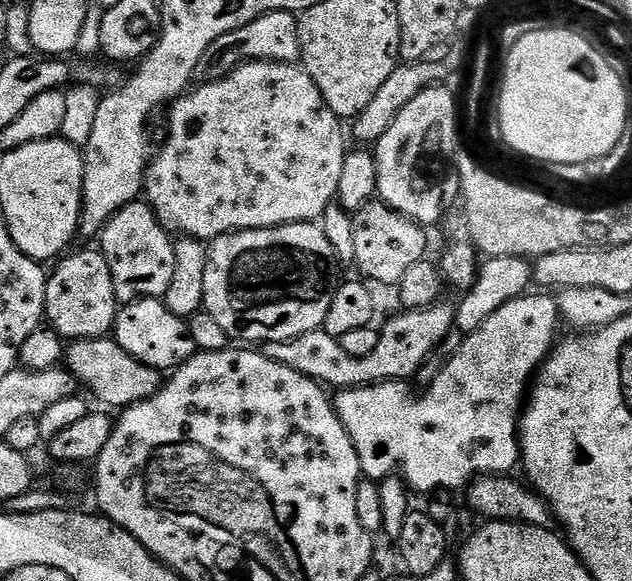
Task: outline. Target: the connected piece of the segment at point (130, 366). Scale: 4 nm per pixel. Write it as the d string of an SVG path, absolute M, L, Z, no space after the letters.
M113 338L76 340L65 349L64 364L70 373L107 409L125 410L133 404L151 400L164 385L163 373L128 354Z

